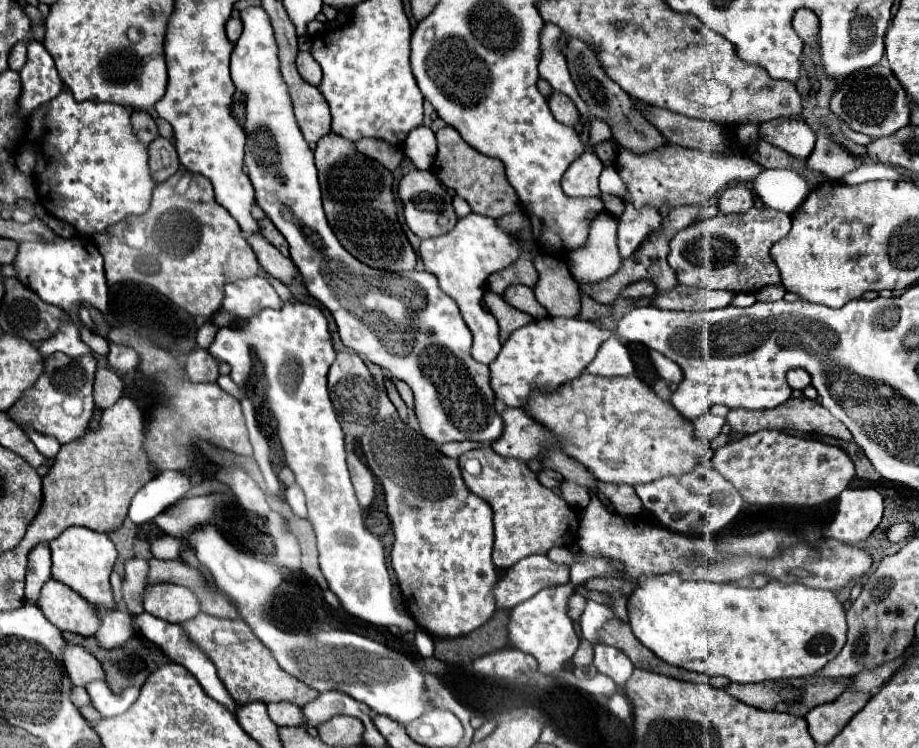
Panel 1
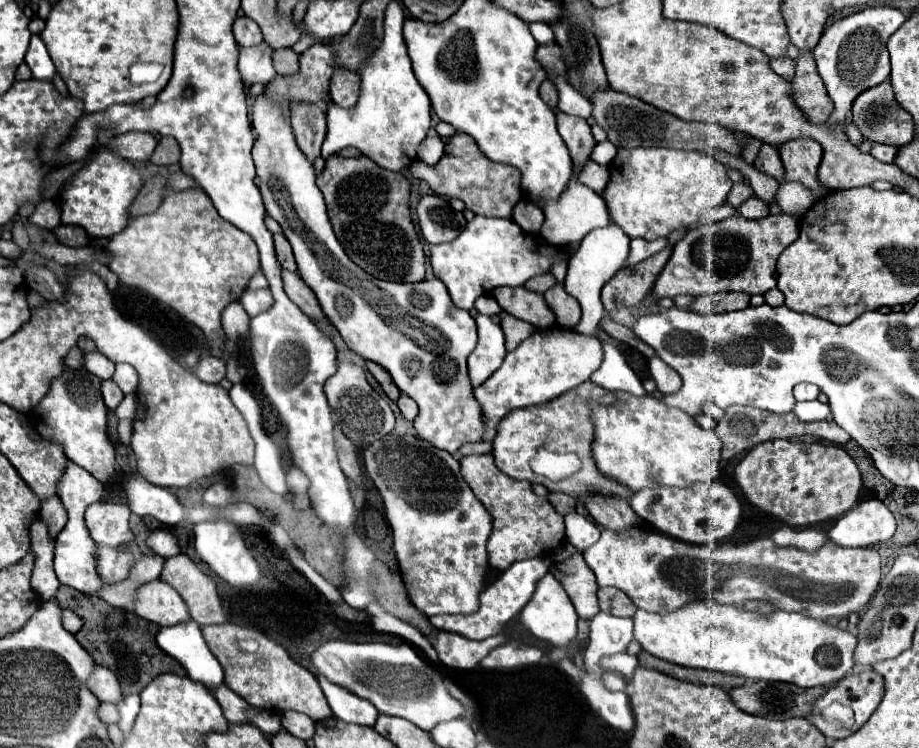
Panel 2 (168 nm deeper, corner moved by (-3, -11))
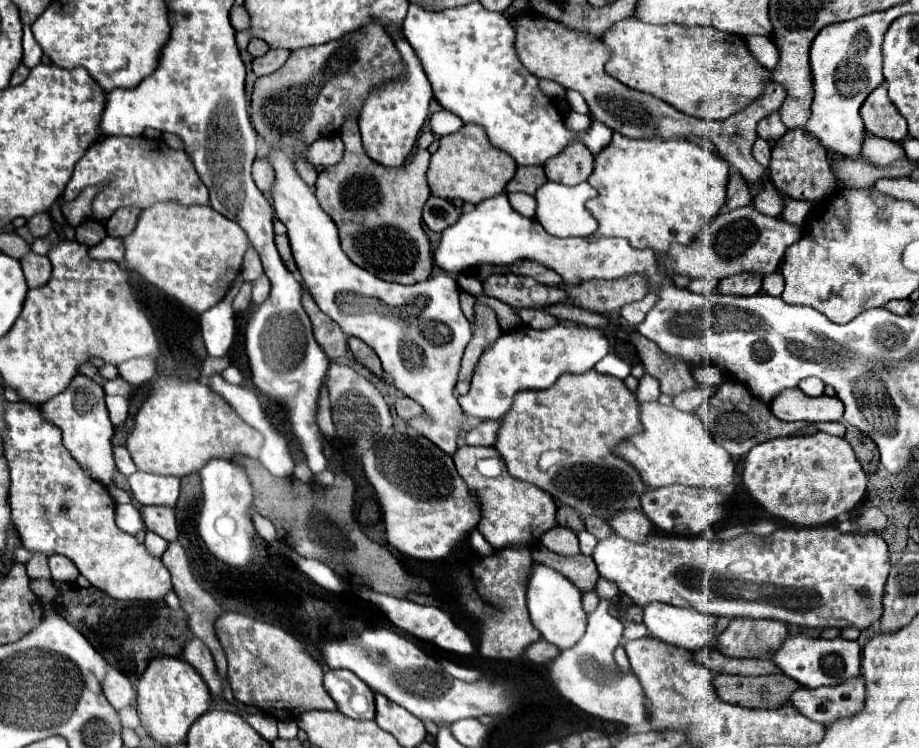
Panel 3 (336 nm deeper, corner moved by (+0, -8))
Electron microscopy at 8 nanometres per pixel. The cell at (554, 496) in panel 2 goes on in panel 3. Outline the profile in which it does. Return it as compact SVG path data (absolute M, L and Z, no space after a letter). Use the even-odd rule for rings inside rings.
M560 507L556 519L558 519L558 525L568 527L568 529L572 529L572 531L576 531L576 533L584 529L584 521L582 521L580 515L578 515L576 511L572 511L570 507Z

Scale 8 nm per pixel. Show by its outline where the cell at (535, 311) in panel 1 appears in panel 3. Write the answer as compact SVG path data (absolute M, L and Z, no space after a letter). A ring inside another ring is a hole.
M494 273L484 283L484 295L500 299L514 309L522 307L544 307L566 301L566 291L558 287L548 287L530 277L520 277L514 273Z

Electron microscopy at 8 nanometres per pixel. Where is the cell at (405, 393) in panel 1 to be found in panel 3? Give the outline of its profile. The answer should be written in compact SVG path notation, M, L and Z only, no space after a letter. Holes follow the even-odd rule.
M398 395L394 407L396 407L396 413L398 413L404 421L410 421L410 419L414 419L414 417L418 417L418 415L424 413L422 407L420 407L416 401L412 401L410 397L406 397L406 395Z

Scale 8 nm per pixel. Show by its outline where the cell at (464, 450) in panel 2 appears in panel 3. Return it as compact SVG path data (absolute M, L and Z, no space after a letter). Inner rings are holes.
M482 421L480 425L468 431L466 443L468 445L494 445L498 429L500 429L500 421Z

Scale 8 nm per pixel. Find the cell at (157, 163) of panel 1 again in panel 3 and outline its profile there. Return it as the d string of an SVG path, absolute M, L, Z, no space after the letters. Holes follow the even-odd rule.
M126 207L126 209L118 209L108 221L106 221L106 231L110 237L126 237L134 231L136 223L140 217L140 209L136 207Z

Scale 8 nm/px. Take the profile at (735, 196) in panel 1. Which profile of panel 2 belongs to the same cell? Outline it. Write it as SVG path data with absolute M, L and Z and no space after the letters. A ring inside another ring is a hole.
M751 196L749 200L745 200L745 202L737 208L737 214L743 216L743 218L747 218L747 220L759 220L759 218L765 218L765 216L769 214L769 206L767 206L763 200Z

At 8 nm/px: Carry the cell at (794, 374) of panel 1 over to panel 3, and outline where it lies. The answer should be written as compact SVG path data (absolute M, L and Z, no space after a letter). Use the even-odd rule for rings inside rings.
M806 377L806 379L802 379L800 381L800 385L798 385L806 395L810 395L810 397L820 397L820 395L824 395L824 383L818 379L818 377Z

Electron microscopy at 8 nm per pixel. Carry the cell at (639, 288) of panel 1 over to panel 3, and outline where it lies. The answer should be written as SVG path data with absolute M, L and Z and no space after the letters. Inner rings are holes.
M750 205L750 207L720 213L714 219L714 223L710 223L690 245L678 245L678 243L672 245L670 257L674 261L674 273L684 273L690 279L696 277L724 279L744 271L770 275L778 269L778 261L784 257L784 251L800 237L802 237L800 227L790 225L778 217L762 215ZM764 225L766 225L766 233L764 233Z

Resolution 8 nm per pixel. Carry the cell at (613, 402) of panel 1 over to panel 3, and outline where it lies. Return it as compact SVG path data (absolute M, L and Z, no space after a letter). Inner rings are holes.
M640 403L640 419L644 431L626 439L616 447L616 453L628 459L650 487L664 487L672 483L688 485L688 487L704 487L704 489L720 489L728 487L734 481L736 465L728 451L724 451L714 439L704 431L700 419L694 413L684 413L674 405Z

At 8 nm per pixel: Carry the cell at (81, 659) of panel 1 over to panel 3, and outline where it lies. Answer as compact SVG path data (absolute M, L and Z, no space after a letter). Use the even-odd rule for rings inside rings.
M110 669L110 673L104 679L104 695L108 697L112 707L122 709L132 703L134 689L124 673L120 673L118 669Z

